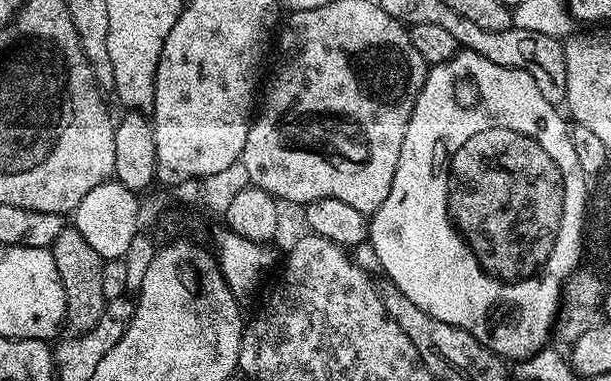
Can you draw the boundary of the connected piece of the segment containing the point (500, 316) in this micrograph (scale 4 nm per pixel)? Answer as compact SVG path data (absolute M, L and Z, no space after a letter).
M460 49L459 53L454 54L449 60L428 69L425 84L417 96L417 104L413 104L413 116L409 116L409 124L405 128L405 140L401 144L401 152L397 160L397 172L393 172L393 188L389 188L389 196L385 196L385 204L381 204L381 208L377 208L369 218L369 247L371 246L372 252L375 253L380 268L387 273L386 281L390 285L396 286L401 292L405 292L405 296L409 296L409 300L413 300L413 304L417 304L417 308L421 308L421 312L429 312L437 320L469 332L482 346L489 347L492 354L497 354L504 360L528 358L548 345L547 337L552 337L553 327L556 325L557 315L560 313L560 294L563 293L563 285L580 265L579 257L583 258L585 254L583 220L586 216L589 178L588 175L581 172L581 164L577 164L577 152L574 151L572 146L569 122L561 113L561 110L561 115L559 115L559 110L560 107L556 103L545 100L545 96L541 96L541 88L537 88L533 76L529 76L529 72L521 72L513 68L501 68L501 64L493 64L489 60L485 60L485 56L477 56L477 52Z

